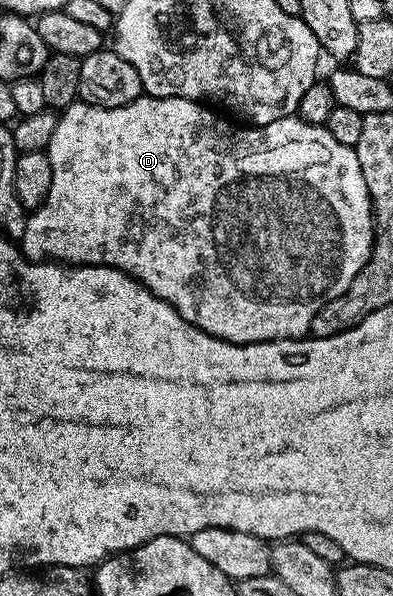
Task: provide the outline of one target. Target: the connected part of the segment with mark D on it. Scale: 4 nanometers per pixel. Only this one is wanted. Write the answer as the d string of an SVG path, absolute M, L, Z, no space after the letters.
M142 95L137 101L131 101L122 107L114 107L113 109L98 107L97 105L88 105L85 101L77 100L75 105L63 110L57 116L57 126L54 127L53 137L50 139L46 148L48 158L52 164L50 191L46 195L44 202L37 209L33 209L27 214L24 223L24 233L18 238L18 244L24 256L29 261L43 261L47 259L66 265L109 265L115 269L122 270L124 273L129 273L135 281L140 282L141 285L144 285L154 295L158 295L158 299L170 303L174 307L174 311L178 311L178 315L182 315L182 319L186 319L186 323L194 323L194 327L198 327L203 333L209 333L218 339L229 341L235 345L249 345L250 343L258 343L259 341L279 341L282 337L295 339L305 336L311 330L312 320L317 311L326 303L338 299L348 290L350 283L354 283L358 271L362 271L362 267L367 263L369 255L372 254L372 238L374 236L372 200L370 199L370 191L366 185L366 179L362 175L362 167L358 163L356 150L353 146L347 145L346 143L338 143L338 139L334 139L334 135L330 135L327 127L306 123L299 115L280 117L277 121L269 125L244 127L244 130L239 133L226 118L219 117L212 109L215 108L209 107L207 104L199 101L191 101L185 97L154 97L151 95Z

